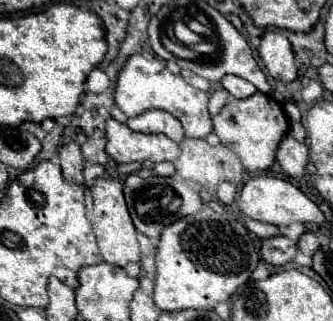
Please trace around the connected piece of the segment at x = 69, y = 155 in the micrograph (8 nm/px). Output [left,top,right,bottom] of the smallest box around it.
[60,142,84,184]

